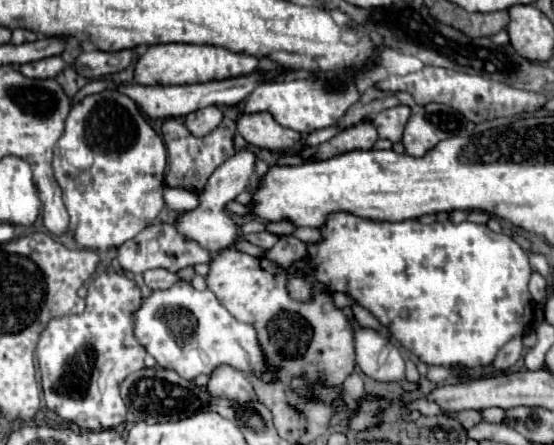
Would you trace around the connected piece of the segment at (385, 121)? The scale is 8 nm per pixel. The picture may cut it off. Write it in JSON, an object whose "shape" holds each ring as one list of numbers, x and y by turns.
{"shape":[[397,105,375,115,371,123,375,125,379,139,389,139,395,143,395,141,401,141,403,127,409,117,411,117,411,109,407,105]]}

